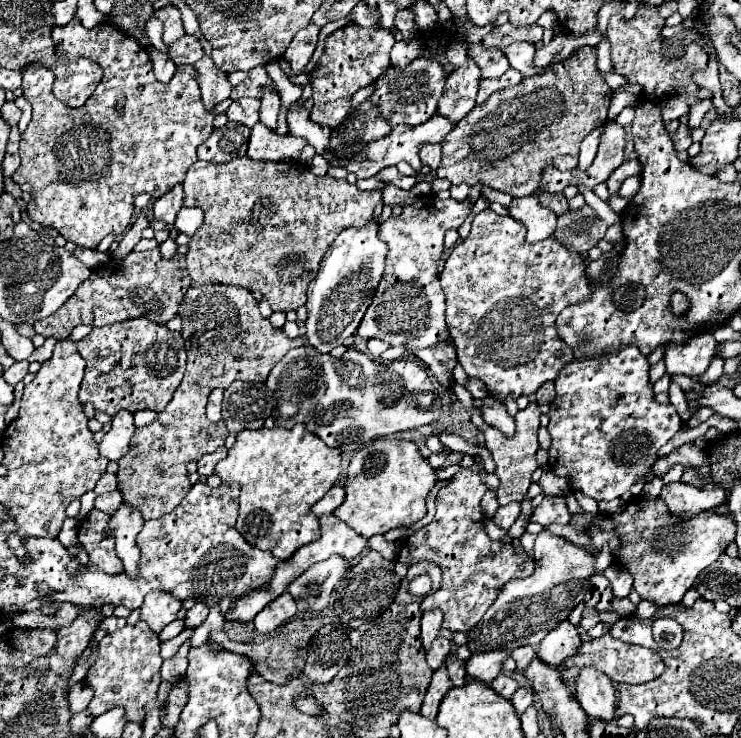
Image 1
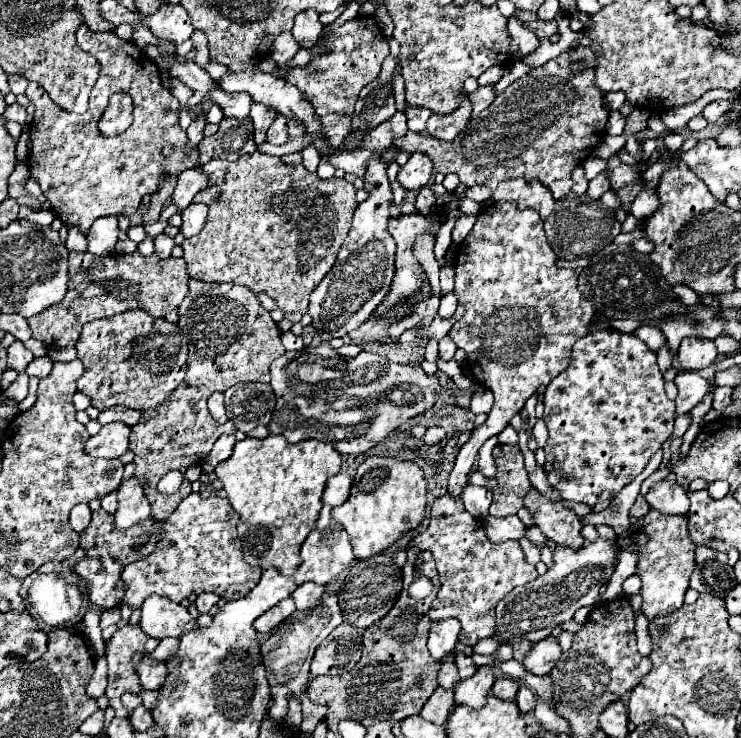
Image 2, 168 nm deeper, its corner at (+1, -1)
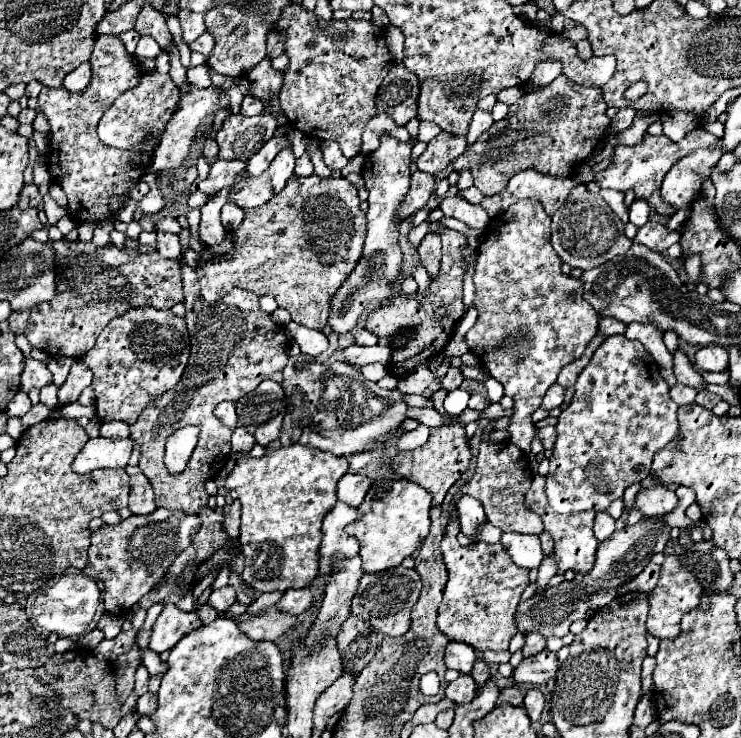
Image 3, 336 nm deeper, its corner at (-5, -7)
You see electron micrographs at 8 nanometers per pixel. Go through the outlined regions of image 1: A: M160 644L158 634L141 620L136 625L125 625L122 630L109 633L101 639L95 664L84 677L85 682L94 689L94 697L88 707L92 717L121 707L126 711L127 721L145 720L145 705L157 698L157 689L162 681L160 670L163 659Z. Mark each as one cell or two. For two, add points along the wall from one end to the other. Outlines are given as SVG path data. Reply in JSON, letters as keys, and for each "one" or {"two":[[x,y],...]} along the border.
{"A":"one"}

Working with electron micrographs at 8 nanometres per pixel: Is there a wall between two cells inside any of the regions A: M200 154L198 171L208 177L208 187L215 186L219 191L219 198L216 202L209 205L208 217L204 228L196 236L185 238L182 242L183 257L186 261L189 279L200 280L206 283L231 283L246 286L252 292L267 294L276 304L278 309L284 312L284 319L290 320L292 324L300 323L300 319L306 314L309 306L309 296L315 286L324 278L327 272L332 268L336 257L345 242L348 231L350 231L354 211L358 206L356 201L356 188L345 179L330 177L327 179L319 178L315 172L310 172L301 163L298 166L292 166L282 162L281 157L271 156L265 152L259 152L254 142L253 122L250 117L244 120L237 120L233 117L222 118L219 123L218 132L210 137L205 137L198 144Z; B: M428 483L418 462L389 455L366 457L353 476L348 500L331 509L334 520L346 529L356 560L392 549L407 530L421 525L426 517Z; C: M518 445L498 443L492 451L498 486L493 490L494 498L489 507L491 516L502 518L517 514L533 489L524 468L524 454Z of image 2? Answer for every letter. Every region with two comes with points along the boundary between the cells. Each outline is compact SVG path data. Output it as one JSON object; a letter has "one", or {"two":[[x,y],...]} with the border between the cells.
{"A":{"two":[[256,148],[254,151],[243,153],[236,159],[211,159],[199,165]]},"B":"one","C":"one"}

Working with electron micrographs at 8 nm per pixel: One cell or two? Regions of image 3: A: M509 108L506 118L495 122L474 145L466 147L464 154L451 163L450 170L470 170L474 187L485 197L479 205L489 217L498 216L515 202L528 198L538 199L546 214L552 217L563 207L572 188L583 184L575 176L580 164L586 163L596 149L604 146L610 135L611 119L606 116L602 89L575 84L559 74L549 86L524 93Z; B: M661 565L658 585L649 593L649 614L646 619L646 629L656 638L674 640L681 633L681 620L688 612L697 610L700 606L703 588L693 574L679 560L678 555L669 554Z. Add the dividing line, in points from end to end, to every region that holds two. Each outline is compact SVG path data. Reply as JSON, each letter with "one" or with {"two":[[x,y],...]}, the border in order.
{"A":{"two":[[574,175],[562,177],[534,168],[521,169],[500,191],[485,197]]},"B":"one"}

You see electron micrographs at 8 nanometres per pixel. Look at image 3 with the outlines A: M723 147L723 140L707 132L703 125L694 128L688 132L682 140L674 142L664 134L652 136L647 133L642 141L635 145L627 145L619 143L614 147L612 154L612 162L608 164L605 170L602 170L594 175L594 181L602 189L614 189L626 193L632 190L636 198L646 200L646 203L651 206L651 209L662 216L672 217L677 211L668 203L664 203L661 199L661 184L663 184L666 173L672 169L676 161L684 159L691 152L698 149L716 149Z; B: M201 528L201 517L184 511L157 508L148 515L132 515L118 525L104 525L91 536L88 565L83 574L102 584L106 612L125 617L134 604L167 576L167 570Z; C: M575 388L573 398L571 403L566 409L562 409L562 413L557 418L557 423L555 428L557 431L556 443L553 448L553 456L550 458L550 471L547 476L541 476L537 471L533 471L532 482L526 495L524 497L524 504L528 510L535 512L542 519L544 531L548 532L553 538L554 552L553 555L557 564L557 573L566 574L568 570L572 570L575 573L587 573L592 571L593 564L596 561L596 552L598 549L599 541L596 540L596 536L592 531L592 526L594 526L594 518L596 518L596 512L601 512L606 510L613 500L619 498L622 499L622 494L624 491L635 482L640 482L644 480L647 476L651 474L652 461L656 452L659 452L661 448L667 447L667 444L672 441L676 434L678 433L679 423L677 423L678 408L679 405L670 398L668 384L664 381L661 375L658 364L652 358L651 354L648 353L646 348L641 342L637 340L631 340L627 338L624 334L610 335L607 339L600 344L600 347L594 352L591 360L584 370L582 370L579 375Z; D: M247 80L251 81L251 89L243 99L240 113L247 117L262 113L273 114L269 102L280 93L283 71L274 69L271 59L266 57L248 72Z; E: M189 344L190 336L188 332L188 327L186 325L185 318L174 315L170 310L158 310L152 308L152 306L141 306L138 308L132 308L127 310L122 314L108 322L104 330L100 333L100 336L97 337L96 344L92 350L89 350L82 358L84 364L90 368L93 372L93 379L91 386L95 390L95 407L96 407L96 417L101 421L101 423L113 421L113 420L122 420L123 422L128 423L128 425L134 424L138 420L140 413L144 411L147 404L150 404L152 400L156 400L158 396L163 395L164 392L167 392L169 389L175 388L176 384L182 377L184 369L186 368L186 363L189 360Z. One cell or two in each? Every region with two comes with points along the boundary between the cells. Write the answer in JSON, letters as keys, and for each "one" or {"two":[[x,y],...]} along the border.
{"A":"one","B":"one","C":{"two":[[545,477],[544,492],[547,502],[556,512],[595,512]]},"D":{"two":[[249,94],[253,94],[263,102],[265,112]]},"E":"one"}

